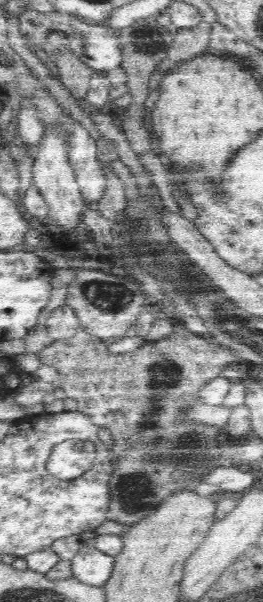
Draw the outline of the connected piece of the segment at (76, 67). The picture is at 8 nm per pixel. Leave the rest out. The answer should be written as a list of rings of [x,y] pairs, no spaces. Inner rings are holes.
[[[64,47],[57,56],[57,67],[61,82],[66,86],[74,99],[79,102],[87,100],[90,90],[89,82],[93,73],[82,63],[70,49]]]

